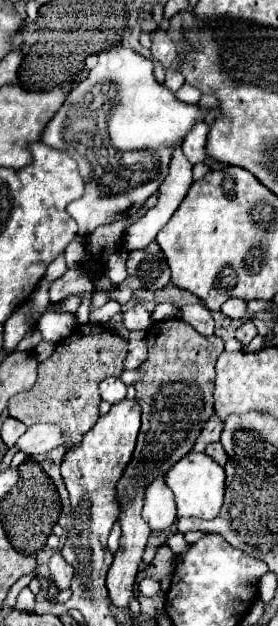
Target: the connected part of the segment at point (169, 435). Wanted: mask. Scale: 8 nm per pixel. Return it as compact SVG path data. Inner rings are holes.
M183 320L155 322L147 332L149 356L143 364L143 378L135 384L135 400L143 412L143 426L139 432L139 450L135 450L125 474L117 482L117 498L121 504L119 524L123 528L121 548L107 572L109 598L117 608L129 608L133 598L133 582L139 572L137 562L143 556L151 528L141 516L145 488L157 478L167 474L171 464L193 450L201 434L201 424L213 414L213 388L215 388L215 362L223 352L219 336L201 336Z

